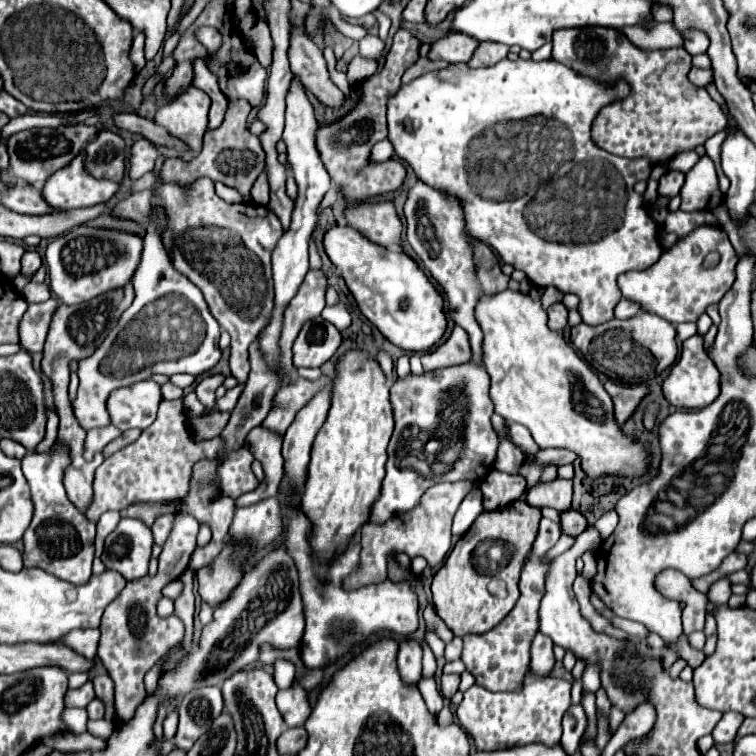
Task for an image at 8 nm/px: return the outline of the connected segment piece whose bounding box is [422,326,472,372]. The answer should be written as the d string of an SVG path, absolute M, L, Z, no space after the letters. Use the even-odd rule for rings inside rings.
M456 326L442 346L438 346L434 352L422 354L422 366L426 372L434 372L456 364L466 364L470 362L470 358L472 350L468 344L468 334L460 326Z

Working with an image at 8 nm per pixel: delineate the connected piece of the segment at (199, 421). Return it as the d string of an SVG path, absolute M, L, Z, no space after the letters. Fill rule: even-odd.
M214 410L212 414L204 414L200 418L190 418L192 434L196 438L212 438L212 436L218 436L222 432L224 424L228 424L228 416L230 416L230 412Z

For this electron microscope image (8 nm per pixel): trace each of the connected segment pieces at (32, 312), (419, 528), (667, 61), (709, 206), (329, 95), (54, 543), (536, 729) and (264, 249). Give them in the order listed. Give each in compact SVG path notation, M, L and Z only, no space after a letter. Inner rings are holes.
M56 298L42 304L30 304L20 322L20 346L28 352L42 352L48 328L52 322L52 312L60 306Z
M466 480L452 482L452 484L436 484L426 490L426 494L422 496L420 504L414 510L410 510L406 514L392 516L382 526L364 524L362 526L360 570L354 572L352 576L344 578L344 588L360 588L360 586L382 582L386 578L386 570L388 570L388 552L406 552L412 558L424 556L426 562L430 564L430 568L442 564L446 554L452 548L452 542L450 542L452 518L460 506L460 502L464 500L464 496L476 488L478 488L478 484L468 484Z
M568 28L568 30L556 30L554 32L554 48L552 58L556 62L562 62L564 66L596 78L612 78L620 72L620 76L626 76L632 84L632 96L626 100L614 102L612 106L606 106L600 110L600 116L592 124L592 138L594 142L616 154L626 158L638 158L646 156L652 162L662 162L672 158L678 152L692 150L698 144L704 144L710 136L726 128L726 116L722 114L720 106L708 96L704 88L698 88L690 84L686 78L692 56L684 48L670 48L670 50L640 50L636 48L620 30L616 28Z
M704 154L698 164L686 174L686 182L680 190L682 204L680 210L696 212L696 210L714 210L722 204L724 196L718 190L718 176L714 162Z
M298 26L292 30L292 44L288 50L290 66L296 76L300 76L304 88L308 88L320 102L328 106L340 106L344 94L332 84L322 50L306 36Z
M56 446L52 452L32 452L22 458L22 472L30 484L34 500L34 518L24 534L24 566L40 568L70 584L84 584L92 576L94 532L96 526L68 500L62 474L68 466L68 450Z
M532 672L524 678L520 692L488 692L482 686L472 686L456 710L460 726L472 736L474 750L502 750L532 742L556 744L562 736L562 716L570 706L570 682L562 678L538 678Z
M208 178L188 186L166 182L160 196L170 218L162 236L164 246L174 260L174 268L202 290L212 316L232 336L230 370L244 384L250 374L248 346L266 326L274 306L270 254L282 236L280 220L268 206L224 202Z

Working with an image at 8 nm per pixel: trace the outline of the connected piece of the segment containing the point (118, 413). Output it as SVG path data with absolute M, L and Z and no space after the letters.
M144 380L128 388L114 390L108 398L112 426L116 426L120 432L130 428L148 428L156 420L160 400L160 386L154 380Z

